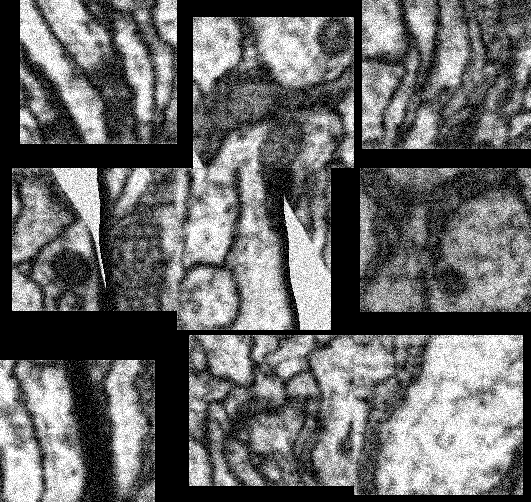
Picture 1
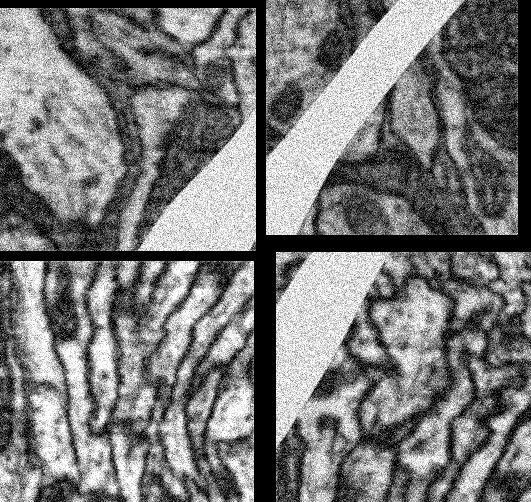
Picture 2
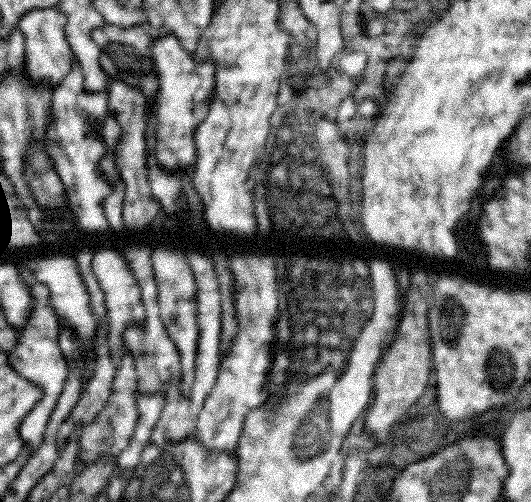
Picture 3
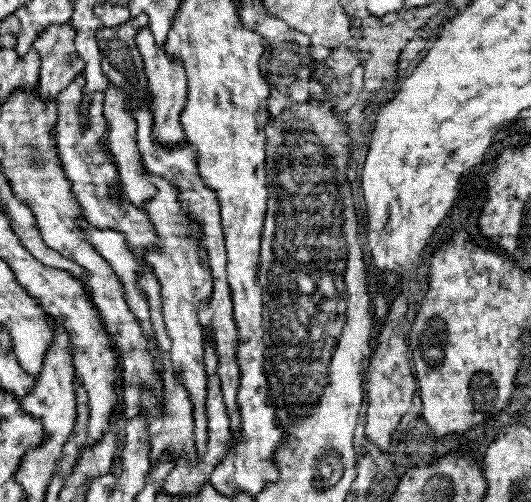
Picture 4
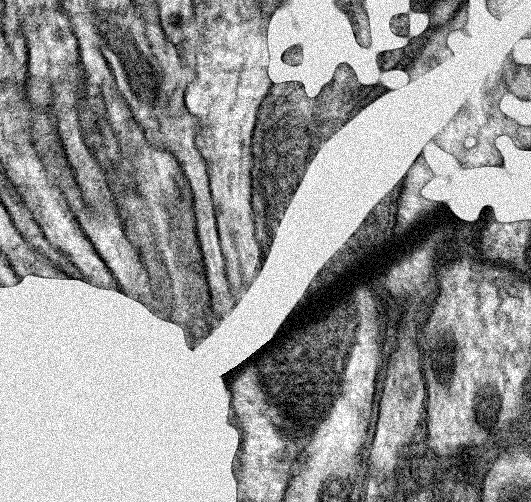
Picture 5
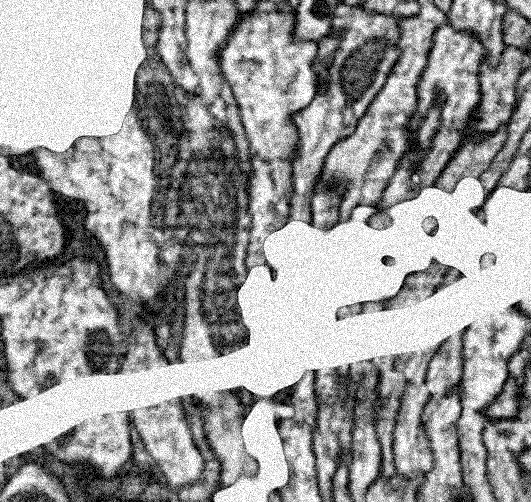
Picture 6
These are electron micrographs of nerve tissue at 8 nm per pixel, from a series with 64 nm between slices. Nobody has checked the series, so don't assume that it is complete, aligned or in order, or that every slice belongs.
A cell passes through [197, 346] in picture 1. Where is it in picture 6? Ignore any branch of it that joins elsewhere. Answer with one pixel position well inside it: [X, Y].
[498, 84]

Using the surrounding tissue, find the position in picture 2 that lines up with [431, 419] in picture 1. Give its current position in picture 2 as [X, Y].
[36, 72]

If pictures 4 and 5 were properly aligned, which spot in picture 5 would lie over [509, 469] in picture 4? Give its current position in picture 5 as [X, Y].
[509, 486]

